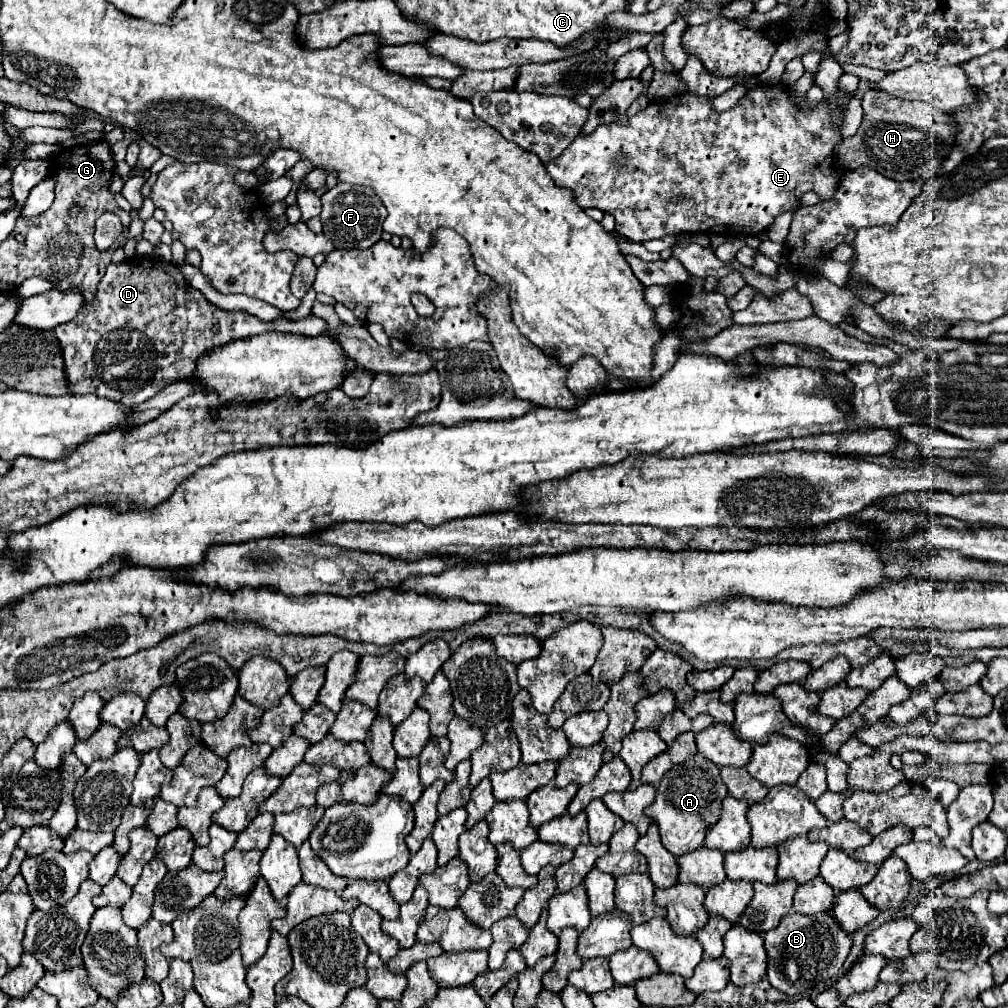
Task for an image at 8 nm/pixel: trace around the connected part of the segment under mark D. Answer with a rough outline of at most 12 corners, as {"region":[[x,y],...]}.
{"region":[[154,257],[110,263],[54,327],[72,393],[124,405],[214,347],[322,335],[220,309]]}

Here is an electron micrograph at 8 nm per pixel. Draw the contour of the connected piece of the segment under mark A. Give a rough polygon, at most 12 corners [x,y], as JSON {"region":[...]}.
{"region":[[694,753],[646,809],[680,857],[702,845],[728,789]]}

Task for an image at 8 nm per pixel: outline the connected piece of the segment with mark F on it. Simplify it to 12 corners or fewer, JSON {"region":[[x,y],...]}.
{"region":[[360,185],[322,195],[324,233],[336,249],[380,241],[384,203]]}

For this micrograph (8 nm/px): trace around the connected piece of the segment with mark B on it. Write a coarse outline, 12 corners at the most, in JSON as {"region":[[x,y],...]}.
{"region":[[828,911],[766,933],[768,981],[798,997],[840,971],[852,939]]}

